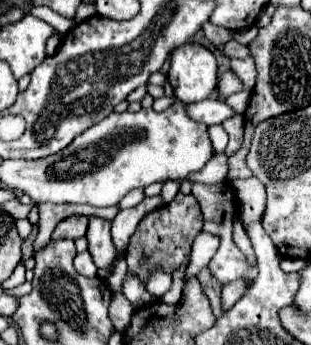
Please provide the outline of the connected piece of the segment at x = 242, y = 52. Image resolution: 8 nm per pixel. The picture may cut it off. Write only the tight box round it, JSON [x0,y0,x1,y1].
[225,40,251,58]

